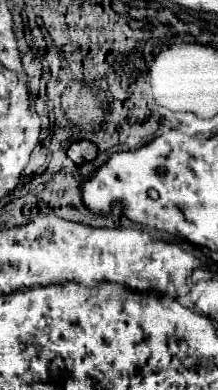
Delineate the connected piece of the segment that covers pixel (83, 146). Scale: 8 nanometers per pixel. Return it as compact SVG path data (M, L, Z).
M76 141L70 145L68 149L68 157L76 163L76 165L84 165L88 161L94 161L98 155L98 147L92 141Z

